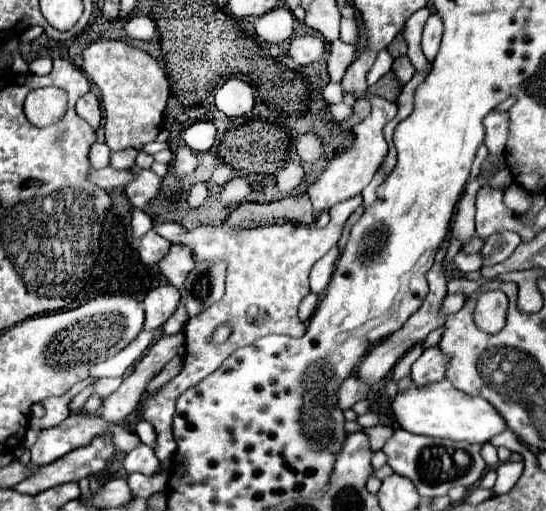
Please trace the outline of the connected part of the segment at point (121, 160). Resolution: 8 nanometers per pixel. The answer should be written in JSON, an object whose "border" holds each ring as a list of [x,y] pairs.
{"border":[[[134,148],[120,150],[120,152],[112,152],[110,166],[114,166],[114,168],[122,168],[122,170],[128,170],[128,168],[134,166],[136,156],[138,156],[138,150],[134,150]]]}

